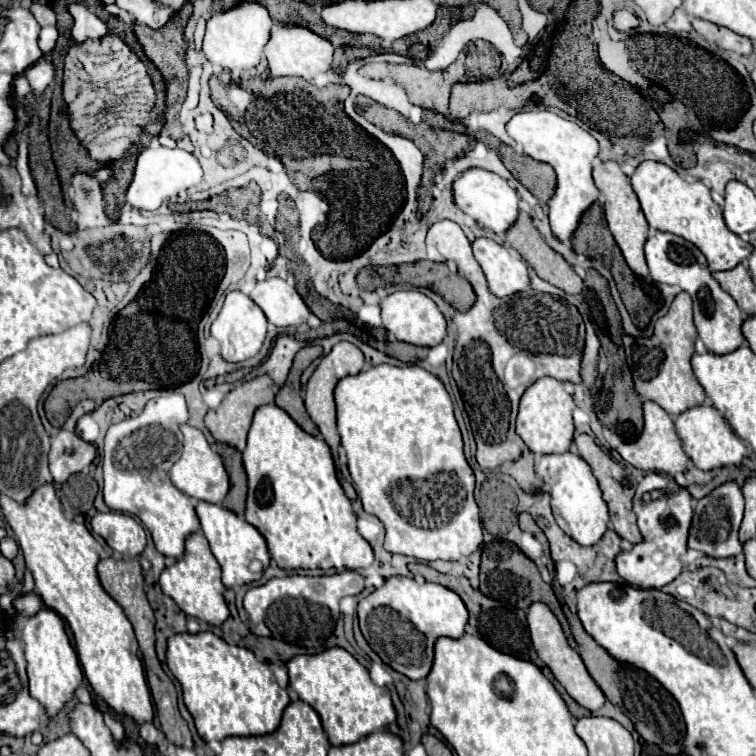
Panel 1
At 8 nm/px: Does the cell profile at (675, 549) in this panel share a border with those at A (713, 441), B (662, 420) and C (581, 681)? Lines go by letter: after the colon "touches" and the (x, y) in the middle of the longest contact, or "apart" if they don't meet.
A: apart
B: touches (660, 473)
C: apart

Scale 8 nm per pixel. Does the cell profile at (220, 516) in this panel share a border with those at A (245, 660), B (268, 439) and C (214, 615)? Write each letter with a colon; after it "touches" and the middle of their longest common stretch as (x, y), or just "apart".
A: apart
B: touches (261, 536)
C: touches (215, 558)

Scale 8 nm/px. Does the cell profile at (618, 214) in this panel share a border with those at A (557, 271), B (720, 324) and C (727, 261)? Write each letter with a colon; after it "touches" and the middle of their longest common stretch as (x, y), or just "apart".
A: apart
B: touches (645, 257)
C: touches (639, 203)

